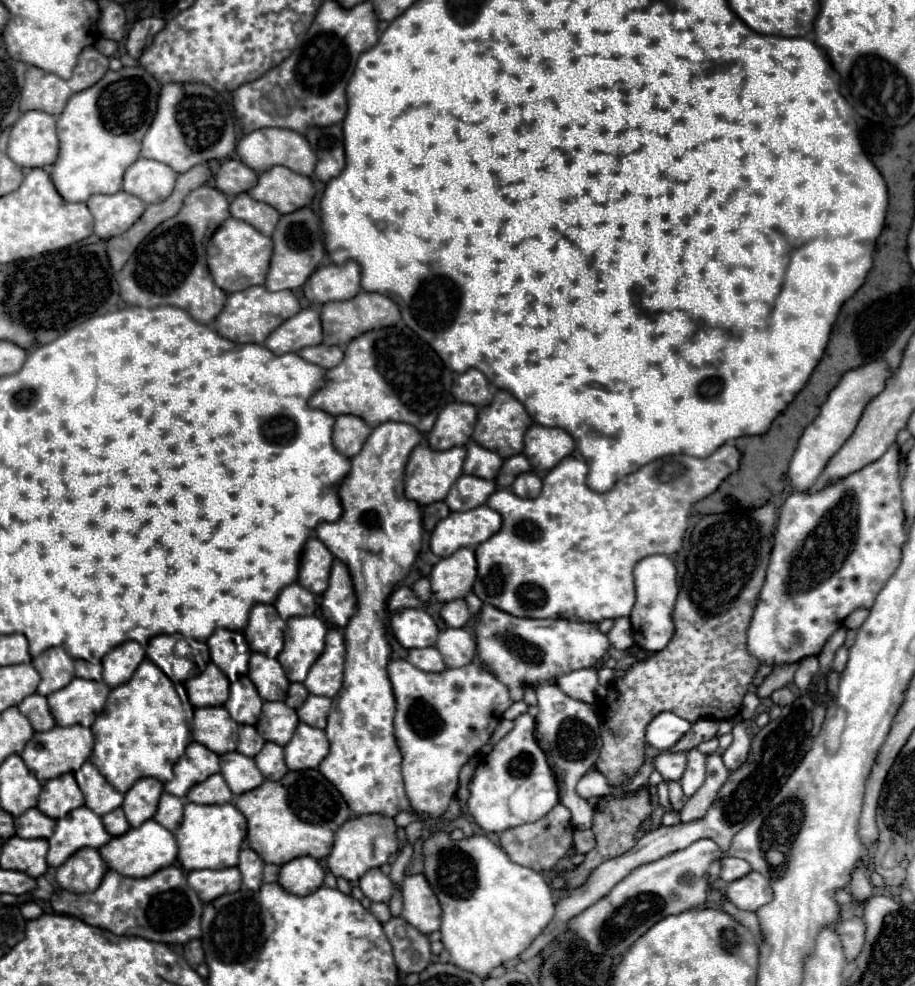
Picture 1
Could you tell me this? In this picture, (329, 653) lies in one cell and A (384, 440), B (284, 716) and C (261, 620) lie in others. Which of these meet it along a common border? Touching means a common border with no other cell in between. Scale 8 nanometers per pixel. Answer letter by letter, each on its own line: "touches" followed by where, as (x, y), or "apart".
A: touches (343, 664)
B: apart
C: apart

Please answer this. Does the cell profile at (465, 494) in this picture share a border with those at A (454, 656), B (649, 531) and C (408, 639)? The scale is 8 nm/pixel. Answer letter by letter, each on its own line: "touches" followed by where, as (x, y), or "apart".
A: apart
B: touches (490, 495)
C: apart

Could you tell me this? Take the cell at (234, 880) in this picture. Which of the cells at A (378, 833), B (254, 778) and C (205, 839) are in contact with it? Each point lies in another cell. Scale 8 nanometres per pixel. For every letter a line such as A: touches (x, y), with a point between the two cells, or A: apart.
A: apart
B: apart
C: touches (211, 868)

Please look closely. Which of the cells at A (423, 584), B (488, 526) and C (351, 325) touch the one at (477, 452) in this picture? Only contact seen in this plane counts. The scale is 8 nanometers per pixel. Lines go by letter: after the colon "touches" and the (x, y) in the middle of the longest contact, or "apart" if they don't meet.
A: apart
B: apart
C: apart

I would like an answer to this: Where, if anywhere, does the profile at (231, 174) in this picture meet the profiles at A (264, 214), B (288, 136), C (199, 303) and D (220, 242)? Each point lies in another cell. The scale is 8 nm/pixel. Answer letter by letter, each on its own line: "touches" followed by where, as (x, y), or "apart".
A: touches (238, 193)
B: touches (246, 165)
C: touches (220, 190)
D: apart

